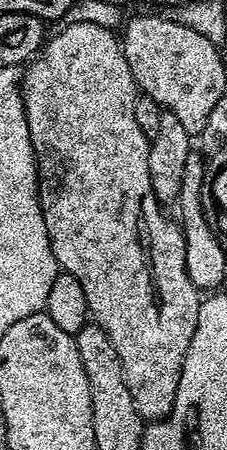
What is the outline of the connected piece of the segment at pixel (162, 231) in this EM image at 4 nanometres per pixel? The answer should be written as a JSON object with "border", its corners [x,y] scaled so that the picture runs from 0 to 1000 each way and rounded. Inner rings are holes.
{"border":[[[304,47],[286,67],[198,91],[181,113],[141,131],[97,164],[97,207],[106,247],[132,284],[132,320],[159,340],[159,393],[176,409],[176,460],[203,489],[203,516],[220,524],[220,551],[238,560],[247,582],[269,602],[361,631],[361,649],[379,649],[379,676],[401,713],[485,747],[485,764],[502,764],[502,782],[520,782],[520,800],[537,809],[537,827],[555,844],[555,862],[573,862],[573,880],[590,880],[590,907],[608,907],[617,927],[639,933],[722,933],[758,918],[767,880],[784,871],[784,844],[802,836],[802,809],[819,800],[819,773],[837,773],[837,756],[855,749],[855,729],[872,729],[872,684],[890,653],[841,627],[824,609],[819,569],[811,567],[811,524],[797,504],[771,491],[740,493],[718,476],[714,451],[692,440],[661,404],[661,311],[608,284],[608,267],[590,267],[590,231],[608,216],[599,180],[573,160],[573,142],[555,142],[546,107],[524,82],[489,76],[471,56],[432,49]]]}

